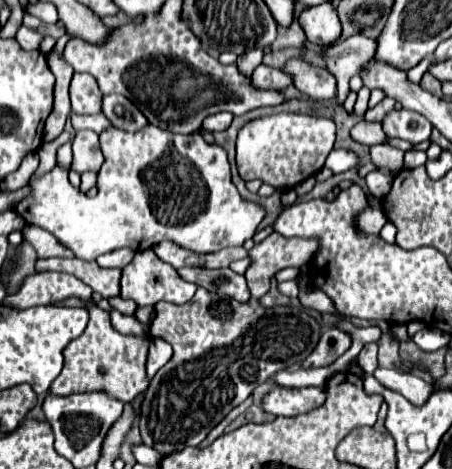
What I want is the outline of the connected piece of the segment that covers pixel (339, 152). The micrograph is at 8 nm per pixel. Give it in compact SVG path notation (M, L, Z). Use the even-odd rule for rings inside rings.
M333 149L325 161L325 167L329 167L333 173L343 173L357 167L359 163L363 163L363 159L357 153L347 149Z

